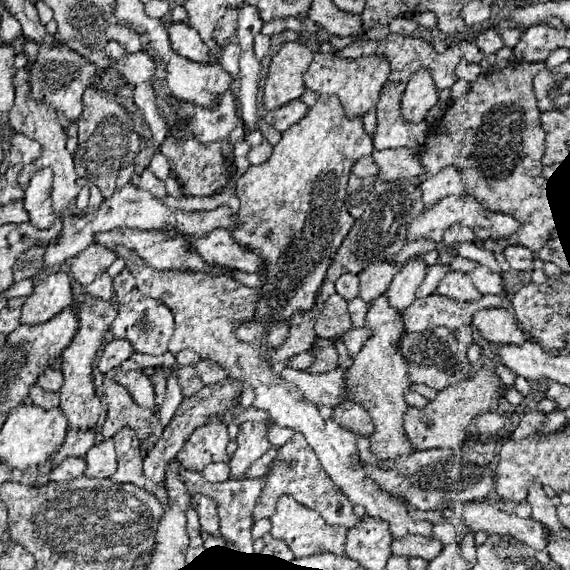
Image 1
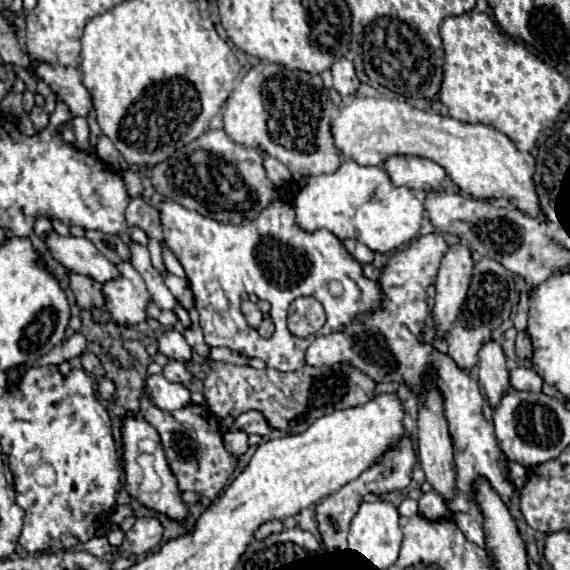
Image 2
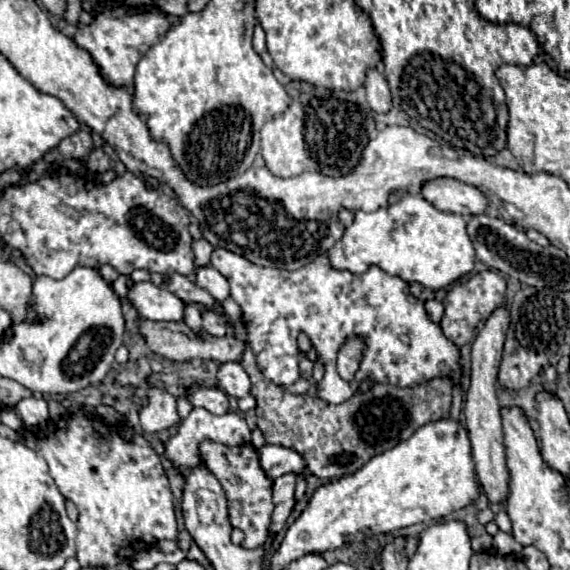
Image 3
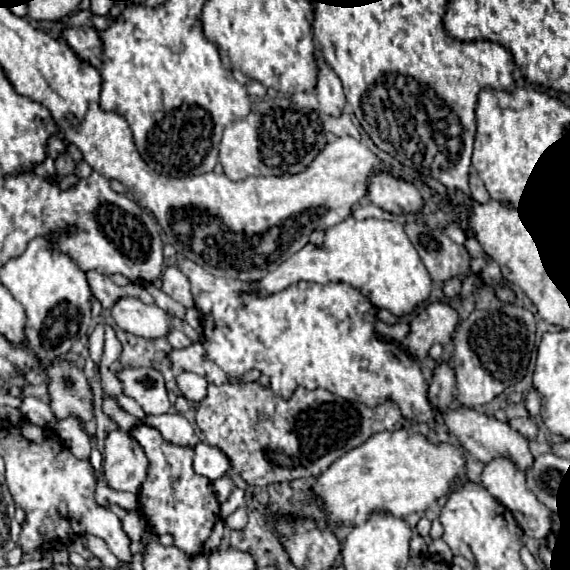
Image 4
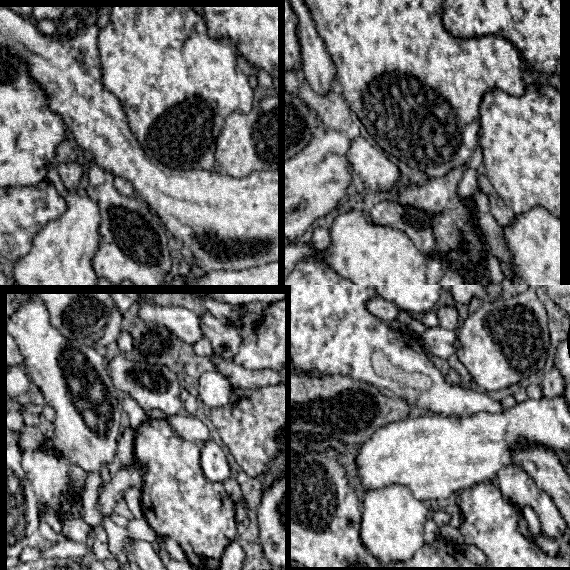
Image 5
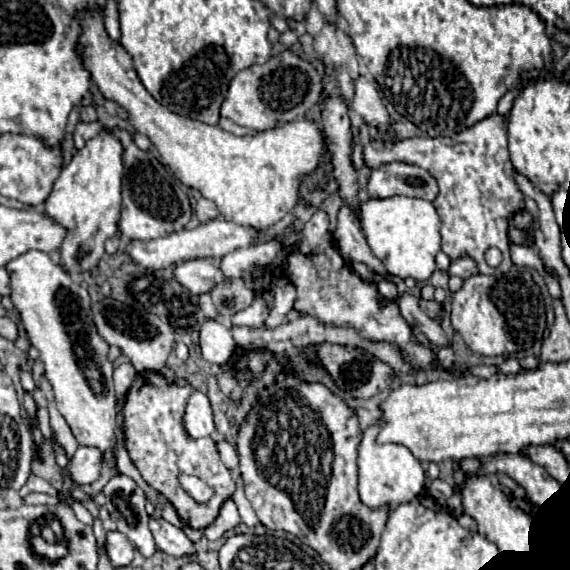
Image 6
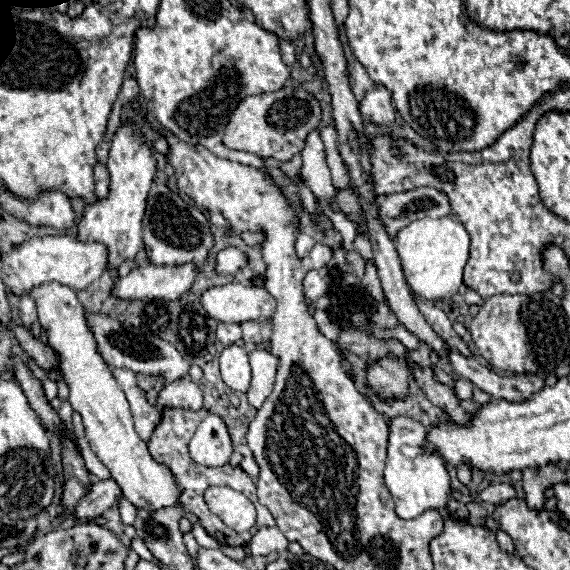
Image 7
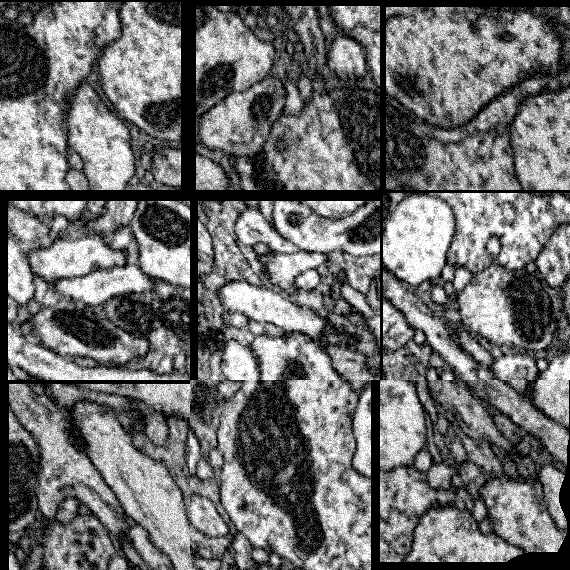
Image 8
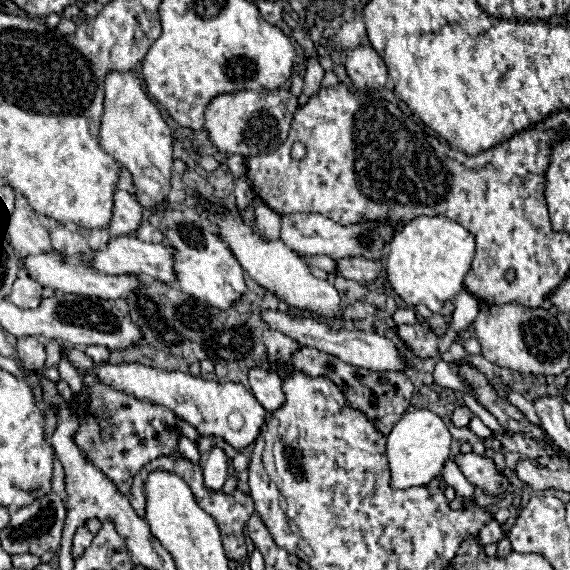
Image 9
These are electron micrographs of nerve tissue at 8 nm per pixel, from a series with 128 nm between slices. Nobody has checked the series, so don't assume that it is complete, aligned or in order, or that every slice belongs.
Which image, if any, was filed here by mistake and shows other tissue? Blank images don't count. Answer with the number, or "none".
1

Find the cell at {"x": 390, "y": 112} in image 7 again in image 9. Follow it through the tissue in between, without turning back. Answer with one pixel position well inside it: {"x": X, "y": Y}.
{"x": 364, "y": 66}

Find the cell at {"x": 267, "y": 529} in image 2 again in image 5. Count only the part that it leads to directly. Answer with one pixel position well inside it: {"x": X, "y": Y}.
{"x": 234, "y": 557}

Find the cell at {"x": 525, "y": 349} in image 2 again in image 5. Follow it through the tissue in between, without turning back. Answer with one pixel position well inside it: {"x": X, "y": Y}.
{"x": 554, "y": 383}

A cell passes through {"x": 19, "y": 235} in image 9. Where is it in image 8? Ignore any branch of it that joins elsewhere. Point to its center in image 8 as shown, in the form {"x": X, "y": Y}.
{"x": 18, "y": 280}

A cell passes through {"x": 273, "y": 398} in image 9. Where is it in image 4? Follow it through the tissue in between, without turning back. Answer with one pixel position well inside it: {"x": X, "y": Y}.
{"x": 195, "y": 388}

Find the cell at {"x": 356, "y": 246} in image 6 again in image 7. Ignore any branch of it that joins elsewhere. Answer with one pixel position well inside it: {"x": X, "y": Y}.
{"x": 440, "y": 321}

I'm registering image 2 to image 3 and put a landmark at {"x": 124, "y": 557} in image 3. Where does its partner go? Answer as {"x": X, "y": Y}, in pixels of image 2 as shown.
{"x": 71, "y": 535}

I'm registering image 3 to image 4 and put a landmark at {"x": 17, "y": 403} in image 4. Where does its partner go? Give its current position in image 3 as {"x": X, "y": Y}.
{"x": 62, "y": 412}

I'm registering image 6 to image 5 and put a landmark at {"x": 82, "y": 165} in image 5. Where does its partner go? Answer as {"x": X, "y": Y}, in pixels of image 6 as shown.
{"x": 95, "y": 114}

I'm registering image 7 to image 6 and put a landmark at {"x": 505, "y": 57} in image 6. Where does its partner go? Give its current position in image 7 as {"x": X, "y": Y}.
{"x": 515, "y": 74}

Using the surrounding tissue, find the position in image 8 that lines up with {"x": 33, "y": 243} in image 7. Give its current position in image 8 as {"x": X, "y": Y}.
{"x": 15, "y": 245}

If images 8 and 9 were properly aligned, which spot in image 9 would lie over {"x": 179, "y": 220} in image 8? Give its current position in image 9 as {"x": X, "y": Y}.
{"x": 197, "y": 225}

